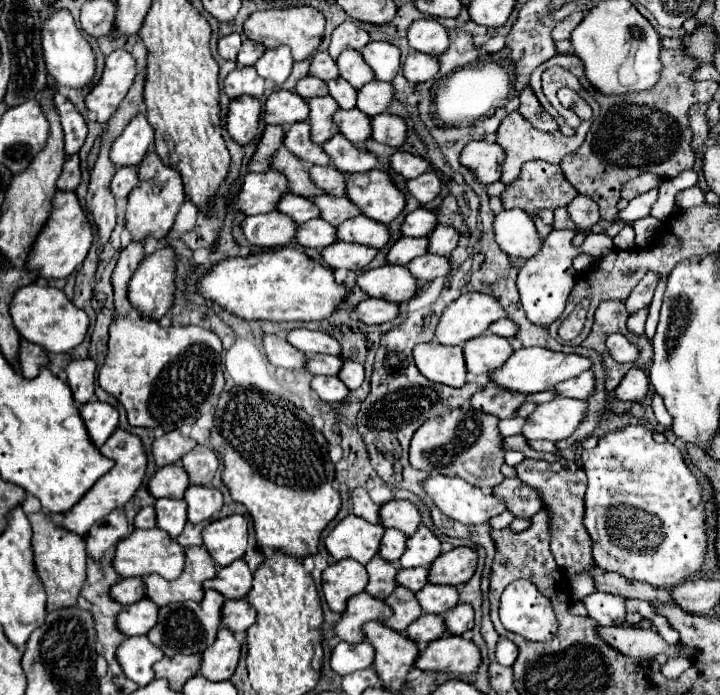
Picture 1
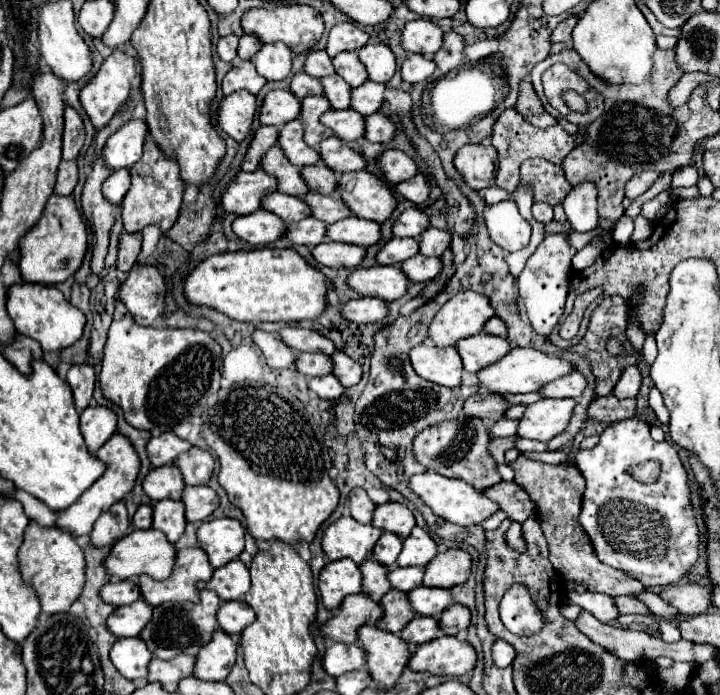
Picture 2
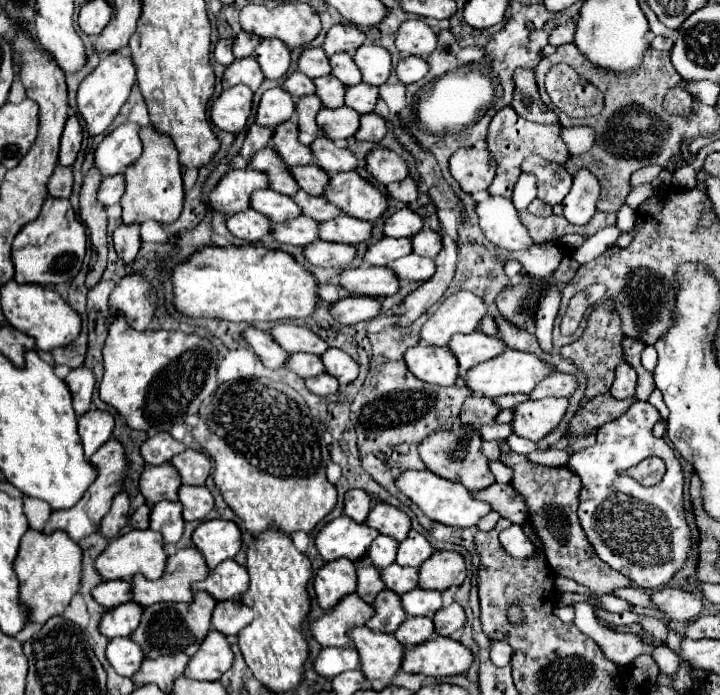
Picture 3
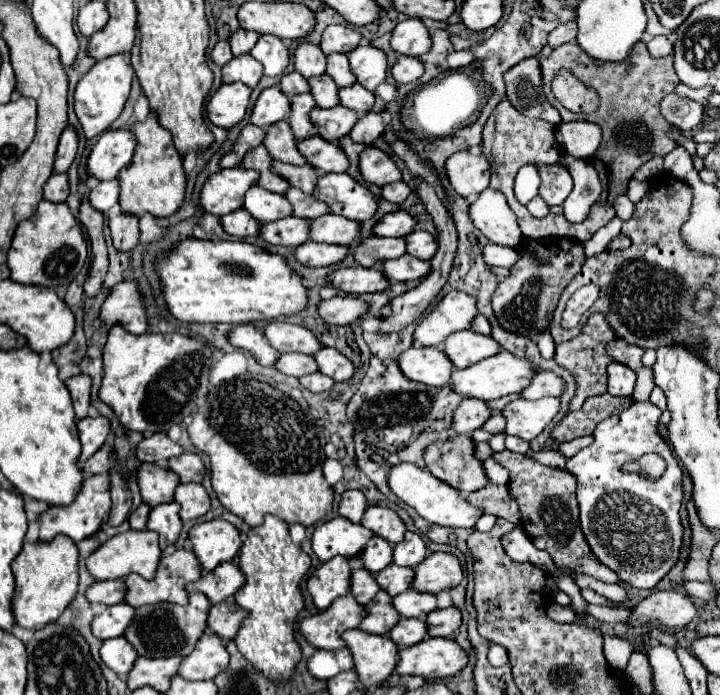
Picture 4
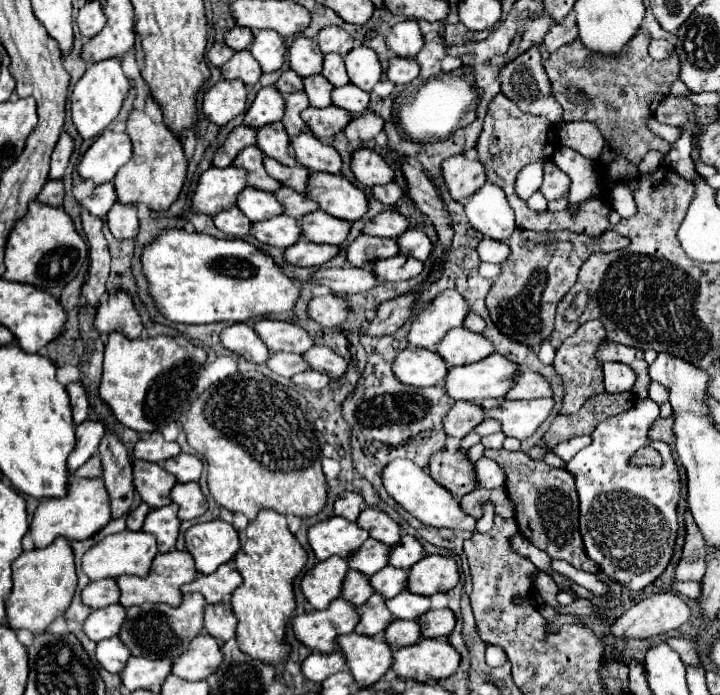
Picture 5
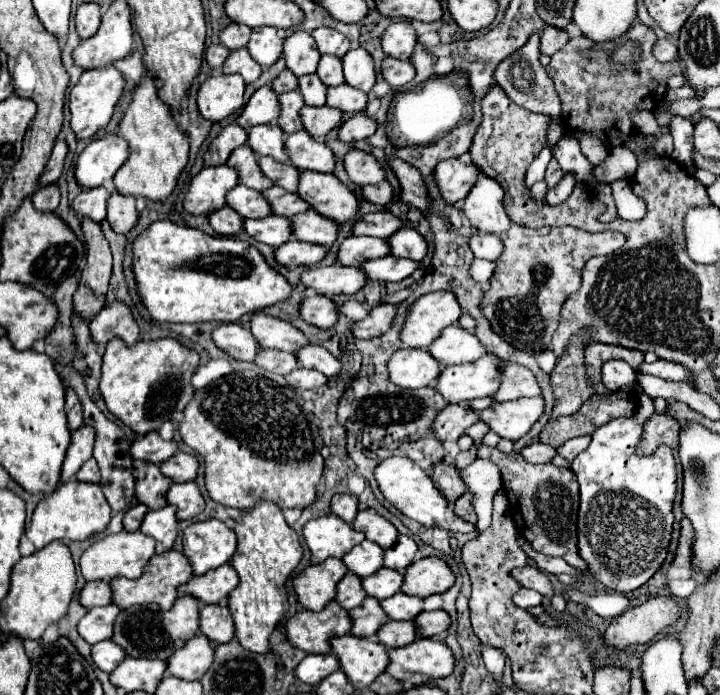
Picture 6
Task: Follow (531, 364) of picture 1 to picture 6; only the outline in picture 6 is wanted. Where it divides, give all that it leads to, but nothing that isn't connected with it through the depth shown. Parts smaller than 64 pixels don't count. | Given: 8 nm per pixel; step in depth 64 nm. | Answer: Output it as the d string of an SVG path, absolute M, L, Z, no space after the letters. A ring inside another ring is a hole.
M486 354L470 364L444 366L434 388L444 396L444 400L448 400L448 404L490 396L500 386L498 362L500 360L494 354Z

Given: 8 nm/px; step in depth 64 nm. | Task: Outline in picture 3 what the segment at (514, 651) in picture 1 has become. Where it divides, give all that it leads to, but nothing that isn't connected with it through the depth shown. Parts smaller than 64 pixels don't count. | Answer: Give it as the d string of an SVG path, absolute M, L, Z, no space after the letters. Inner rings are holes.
M492 642L492 648L490 648L490 660L492 660L492 664L496 664L496 666L506 666L506 664L510 664L510 646L508 644L504 644L504 642Z

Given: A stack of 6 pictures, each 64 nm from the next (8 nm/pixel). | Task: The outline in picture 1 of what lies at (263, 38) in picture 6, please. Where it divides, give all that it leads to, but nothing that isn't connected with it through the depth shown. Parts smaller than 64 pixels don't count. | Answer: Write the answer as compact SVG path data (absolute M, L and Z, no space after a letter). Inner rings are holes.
M268 48L264 52L264 56L260 56L260 60L256 60L254 68L256 72L266 78L266 80L272 80L274 84L282 84L286 82L286 78L290 76L292 72L292 54L288 48Z

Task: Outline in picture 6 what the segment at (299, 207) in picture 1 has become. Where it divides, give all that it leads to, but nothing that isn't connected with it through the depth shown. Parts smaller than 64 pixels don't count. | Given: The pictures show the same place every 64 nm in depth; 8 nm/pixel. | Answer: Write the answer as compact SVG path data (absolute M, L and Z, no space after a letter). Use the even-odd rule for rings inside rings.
M242 184L232 188L232 192L228 192L226 204L244 218L264 218L272 214L270 204L262 198L262 194L252 188L244 188Z

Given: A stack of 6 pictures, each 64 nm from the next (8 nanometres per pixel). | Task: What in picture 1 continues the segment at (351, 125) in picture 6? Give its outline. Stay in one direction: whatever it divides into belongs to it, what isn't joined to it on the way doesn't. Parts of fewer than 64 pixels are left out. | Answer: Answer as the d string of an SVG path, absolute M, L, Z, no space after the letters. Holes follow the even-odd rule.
M382 112L378 116L372 116L372 140L388 144L392 148L400 148L404 144L406 138L406 124L402 118L390 114L390 112Z

